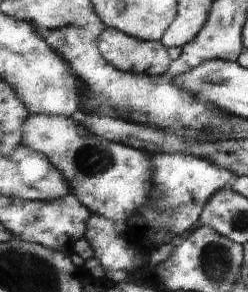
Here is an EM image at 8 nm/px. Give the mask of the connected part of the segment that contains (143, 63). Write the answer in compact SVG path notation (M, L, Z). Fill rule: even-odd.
M107 28L101 37L100 45L103 56L109 62L112 62L112 65L127 72L164 76L171 68L173 62L172 57L170 57L170 51L168 51L169 47L163 41L151 42L141 40L116 28Z

